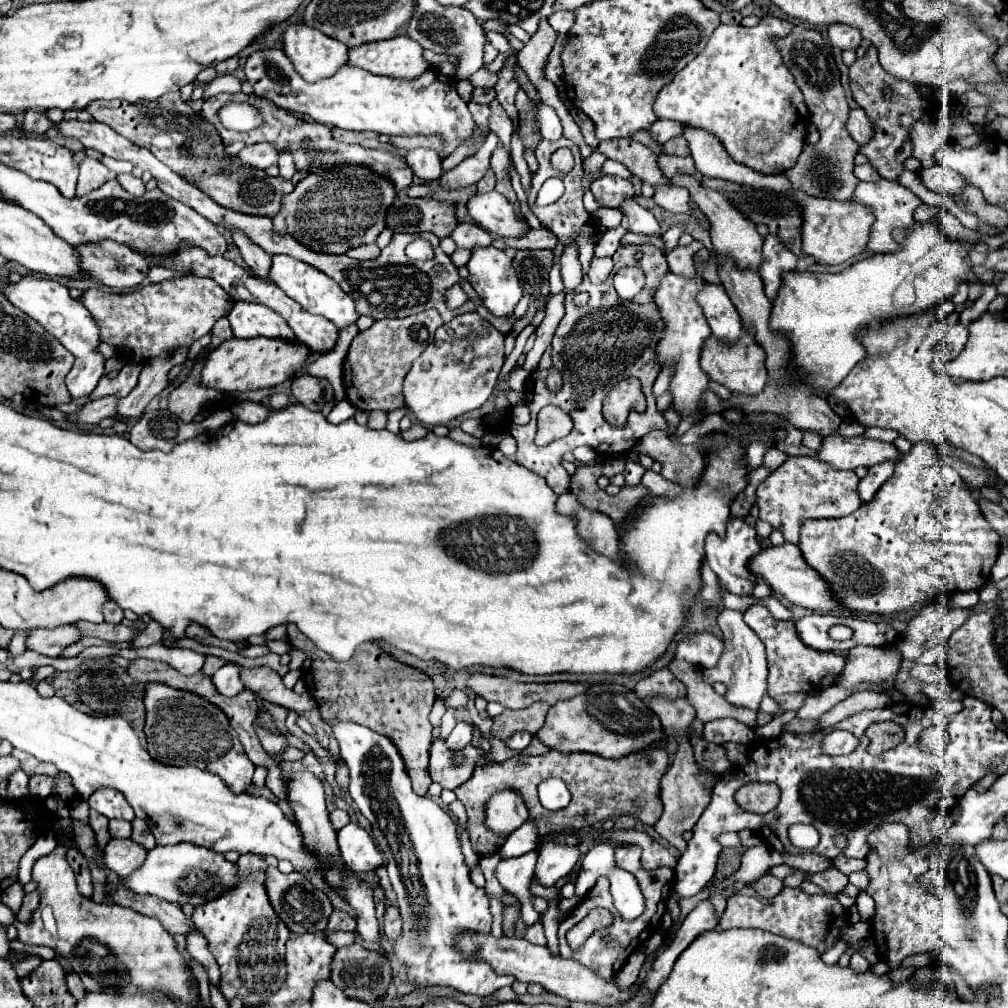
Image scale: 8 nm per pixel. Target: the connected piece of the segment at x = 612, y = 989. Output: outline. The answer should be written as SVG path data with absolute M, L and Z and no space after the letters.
M463 934L459 938L459 946L465 954L477 952L485 962L491 964L491 968L497 974L513 974L519 982L537 982L547 992L557 994L569 1002L585 1002L585 1004L597 1004L597 1006L619 1006L629 1002L637 992L639 986L629 986L621 990L615 982L615 978L605 980L587 966L583 966L577 960L567 960L561 956L553 956L547 946L535 946L531 942L525 942L521 938L493 938L491 934Z

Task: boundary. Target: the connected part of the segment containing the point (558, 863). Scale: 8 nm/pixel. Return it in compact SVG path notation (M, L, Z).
M541 844L539 846L539 858L537 858L537 868L535 868L535 876L537 882L545 888L555 886L555 882L563 876L567 876L575 862L581 858L579 848L577 846L565 846L565 844Z

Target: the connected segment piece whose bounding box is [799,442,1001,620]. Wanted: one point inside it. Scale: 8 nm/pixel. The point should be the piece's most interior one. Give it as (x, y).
(896, 552)

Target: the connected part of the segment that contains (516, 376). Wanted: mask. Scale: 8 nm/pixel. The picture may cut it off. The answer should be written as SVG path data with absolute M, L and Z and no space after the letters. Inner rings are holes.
M514 368L508 375L507 382L512 390L522 392L526 389L526 381L529 376L530 373L525 371L523 374L520 368Z

